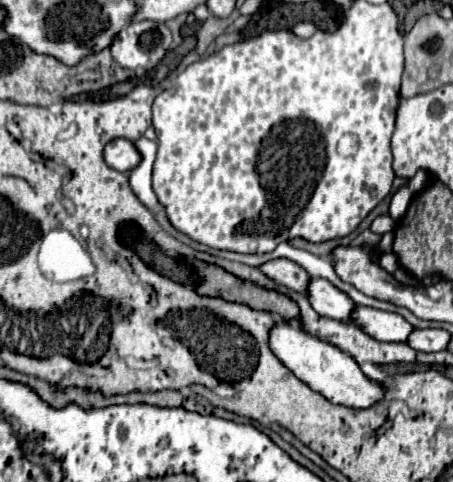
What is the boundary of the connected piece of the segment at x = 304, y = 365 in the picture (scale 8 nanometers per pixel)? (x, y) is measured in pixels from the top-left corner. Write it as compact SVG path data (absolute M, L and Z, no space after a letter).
M278 322L270 332L270 348L280 358L280 362L294 372L296 378L300 378L304 384L308 384L312 390L320 392L334 404L358 410L358 408L370 408L372 404L384 398L386 388L380 382L370 380L350 354L346 354L344 350L336 348L330 342L312 338L298 326L290 328L286 322Z

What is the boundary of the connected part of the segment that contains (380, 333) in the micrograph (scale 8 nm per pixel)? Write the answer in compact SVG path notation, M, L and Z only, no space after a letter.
M356 306L356 312L352 312L352 324L380 342L406 342L412 332L412 324L408 324L400 314L370 306Z

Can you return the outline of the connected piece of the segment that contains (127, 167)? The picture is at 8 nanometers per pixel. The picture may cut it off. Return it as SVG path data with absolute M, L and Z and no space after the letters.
M118 138L118 140L112 140L110 144L106 144L104 160L114 170L130 172L132 168L136 168L136 164L140 164L140 152L136 152L136 146L132 140Z

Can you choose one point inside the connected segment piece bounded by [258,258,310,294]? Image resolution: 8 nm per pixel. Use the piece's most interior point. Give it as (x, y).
(282, 271)

